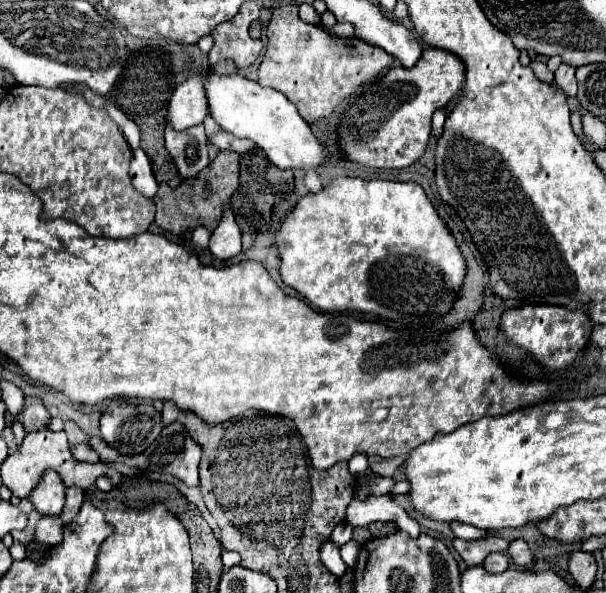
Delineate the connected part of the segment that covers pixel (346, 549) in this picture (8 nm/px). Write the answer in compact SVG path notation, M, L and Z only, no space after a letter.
M348 541L346 545L342 545L340 547L340 555L342 555L342 561L350 567L350 569L354 569L354 563L356 563L356 553L358 553L358 543L354 543L354 541Z

